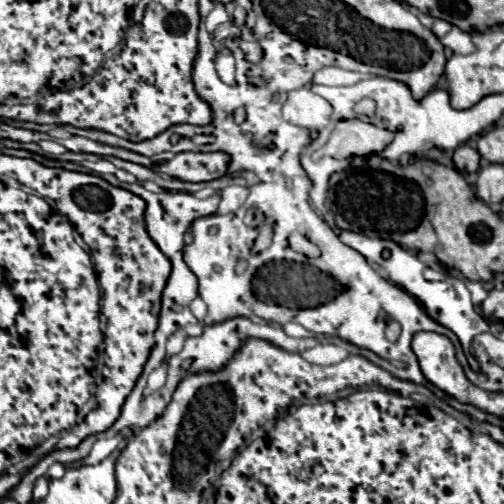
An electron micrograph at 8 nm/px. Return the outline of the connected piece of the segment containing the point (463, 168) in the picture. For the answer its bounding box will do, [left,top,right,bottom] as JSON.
[454,145,480,173]

